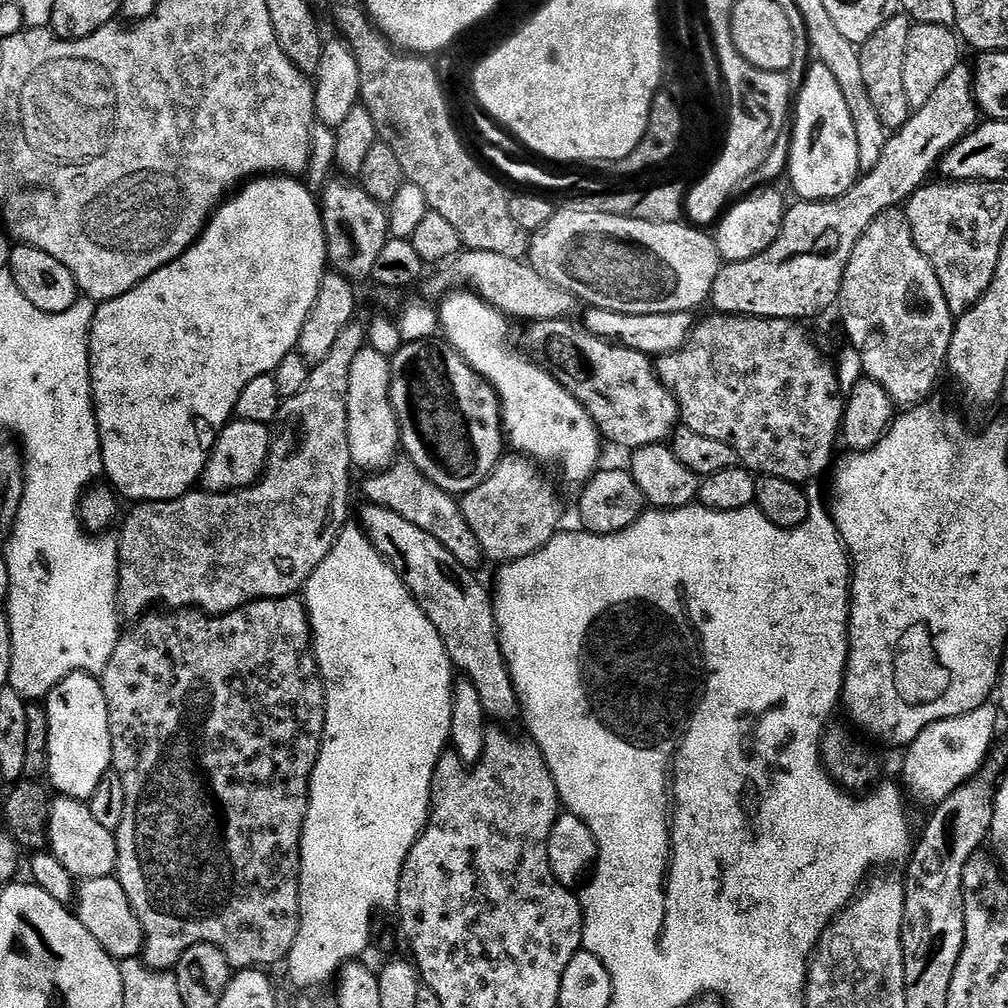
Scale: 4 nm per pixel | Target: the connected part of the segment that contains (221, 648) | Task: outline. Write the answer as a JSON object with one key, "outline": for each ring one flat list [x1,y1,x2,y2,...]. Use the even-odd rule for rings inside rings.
{"outline":[[283,596,277,600,251,600,246,606,242,606,233,612,223,614,209,614,195,608,185,608,183,610,156,610,151,614,145,614,135,621,132,629,125,631,119,642,114,646,114,654,110,658,108,665,104,667,102,673,102,683,104,693,110,710,110,726,112,727,112,744,120,744,120,736,124,736,124,744,148,744,148,788,144,788,144,807,135,816,134,823,138,826,138,842,144,843,146,858,144,858,144,898,148,900,136,900,131,904,136,904,135,908,140,910,141,924,144,928,145,940,142,958,149,968,156,971,171,971,177,967,181,956,198,944,213,944,221,949,228,956,231,967,236,970,246,968,260,968,268,966,264,964,276,964,287,957,289,950,294,946,294,942,300,933,300,839,304,833,304,823,308,813,308,787,312,781,312,771,316,765,316,759,320,756,320,745,324,743,324,677,320,674,320,667,316,661,314,645,312,643,312,621,308,619,308,605,303,599,296,596],[132,688,157,688,160,696,132,696],[216,923,216,928,204,928,202,930,192,930,193,926]]}

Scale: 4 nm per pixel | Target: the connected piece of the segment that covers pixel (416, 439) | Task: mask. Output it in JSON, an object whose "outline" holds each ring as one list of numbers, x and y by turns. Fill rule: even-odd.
{"outline":[[433,338,422,341,410,341,403,344,396,351,396,355,391,357,392,366,392,409,396,411,396,421,400,424,400,443,403,451,406,453,407,459,418,466,418,470,426,478,430,478,430,482,434,482,443,492,456,494,456,486,460,482,468,482,474,476,480,476,478,482,474,482,474,486,470,486,470,494,475,493,487,481,487,474,480,474,480,452,472,434,472,422,470,416,466,414,464,406,474,406,476,402,484,402,478,400,478,394,482,398,490,398,493,400,496,394,495,388,484,379,482,382,472,382,468,384,466,378,462,378,462,382,454,384,452,378,452,360,451,356,456,351,452,349,452,345,440,338]]}

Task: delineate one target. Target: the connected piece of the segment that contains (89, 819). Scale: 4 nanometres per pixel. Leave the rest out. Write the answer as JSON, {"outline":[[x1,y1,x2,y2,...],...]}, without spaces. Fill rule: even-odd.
{"outline":[[57,795,52,801,50,818,48,819,48,848,51,854,56,856,58,862,77,881,86,881,94,878,111,876,117,871,118,846,116,845,115,831,107,829,91,814,89,805,83,800,75,800,73,796]]}

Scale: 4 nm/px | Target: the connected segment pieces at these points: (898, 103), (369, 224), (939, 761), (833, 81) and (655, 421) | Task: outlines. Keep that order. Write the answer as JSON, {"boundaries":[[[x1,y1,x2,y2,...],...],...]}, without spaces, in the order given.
{"boundaries":[[[893,15,860,48,860,61,868,93,889,130,900,128,914,111,904,81,904,63,908,61,908,39,913,27,913,21,907,15]],[[355,179,332,180,322,192,324,213,324,233,328,236,328,259,331,267,339,275,359,282,373,275,376,263,387,246,389,235,389,213,381,201,376,200,363,183,355,184]],[[989,702,983,704,978,710,967,712,954,718,946,718,926,726,918,738,914,738,912,744,907,745,904,756,904,780,908,783,907,791,917,796,920,800,925,800,929,806,935,806,954,794,968,780,980,775,990,753,993,751,994,743,992,739,996,736,996,716,998,717,998,708,995,703]],[[813,63,804,85,799,85,798,95,794,100,794,118,796,125,791,125,792,149,788,152,788,176,792,179,792,188,801,201,837,200,846,194,860,179,859,134,847,94,839,85,837,76,826,63]],[[565,318,529,323,527,351,537,357,545,356,540,358,547,361,558,379,583,402,596,419,605,441,613,440,627,450,664,444,681,423,680,403,664,385,653,357,598,338,579,323,572,322]]]}

